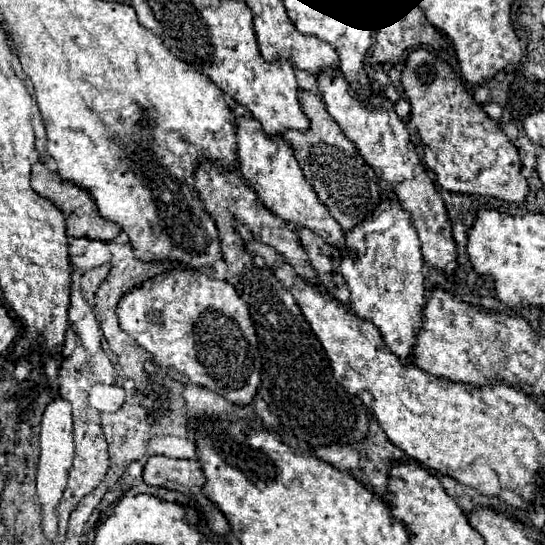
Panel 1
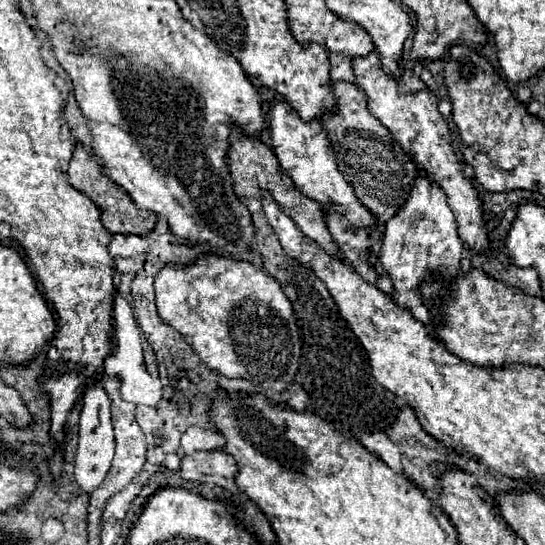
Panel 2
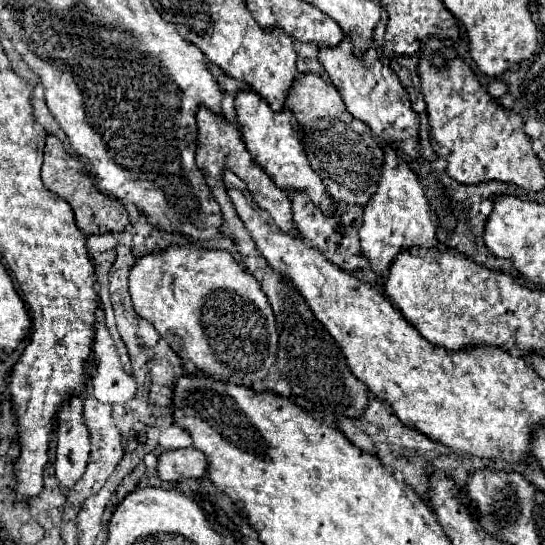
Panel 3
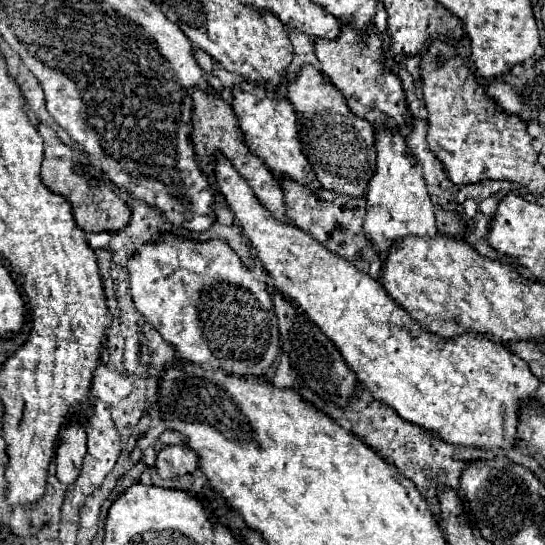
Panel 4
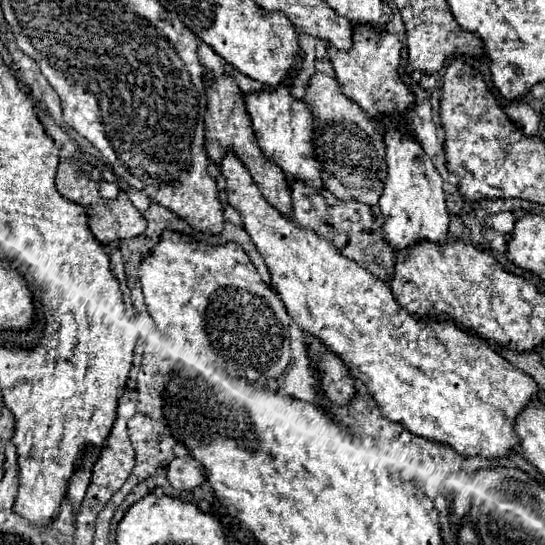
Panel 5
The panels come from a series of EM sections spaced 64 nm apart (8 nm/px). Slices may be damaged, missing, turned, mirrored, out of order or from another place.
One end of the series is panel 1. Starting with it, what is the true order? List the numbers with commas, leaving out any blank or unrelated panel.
1, 2, 3, 4, 5

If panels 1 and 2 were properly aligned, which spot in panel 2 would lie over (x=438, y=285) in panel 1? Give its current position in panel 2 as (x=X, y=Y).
(x=476, y=280)

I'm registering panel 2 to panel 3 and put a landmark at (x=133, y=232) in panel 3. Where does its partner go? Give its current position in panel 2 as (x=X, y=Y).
(x=159, y=232)

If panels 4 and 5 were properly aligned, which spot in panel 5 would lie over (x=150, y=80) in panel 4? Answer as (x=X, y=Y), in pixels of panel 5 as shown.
(x=167, y=91)

